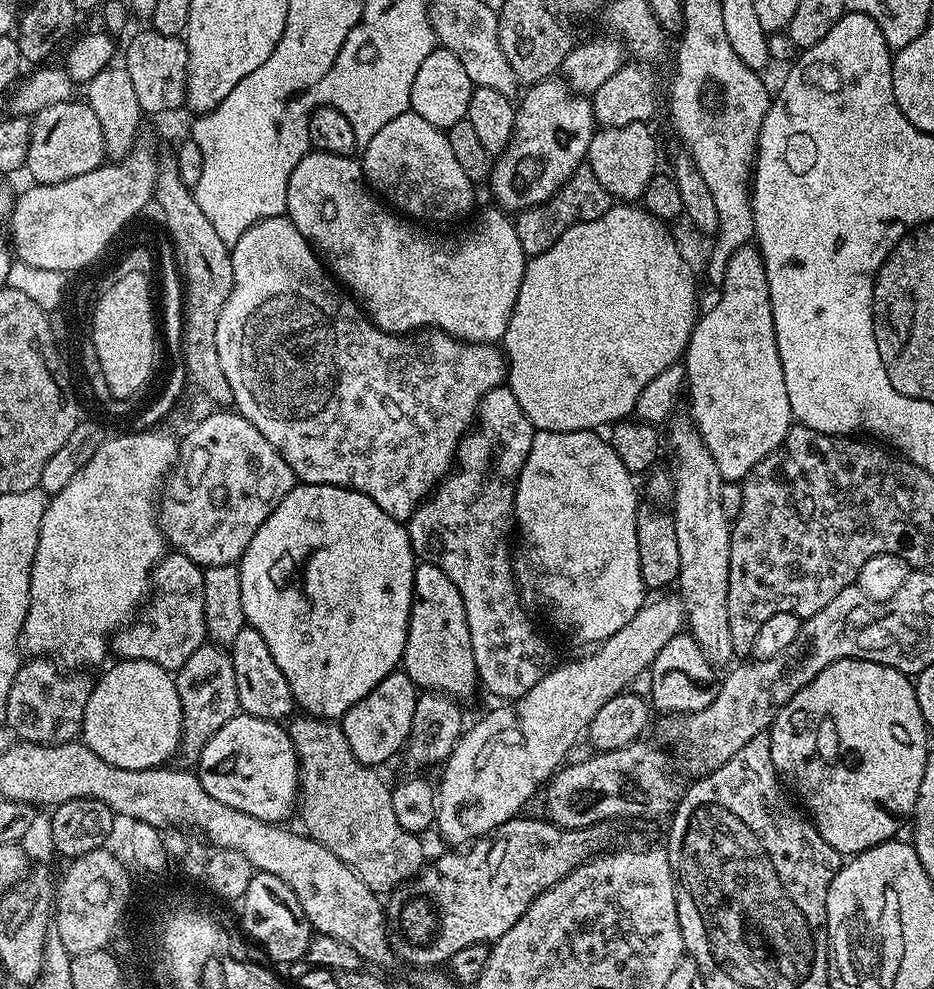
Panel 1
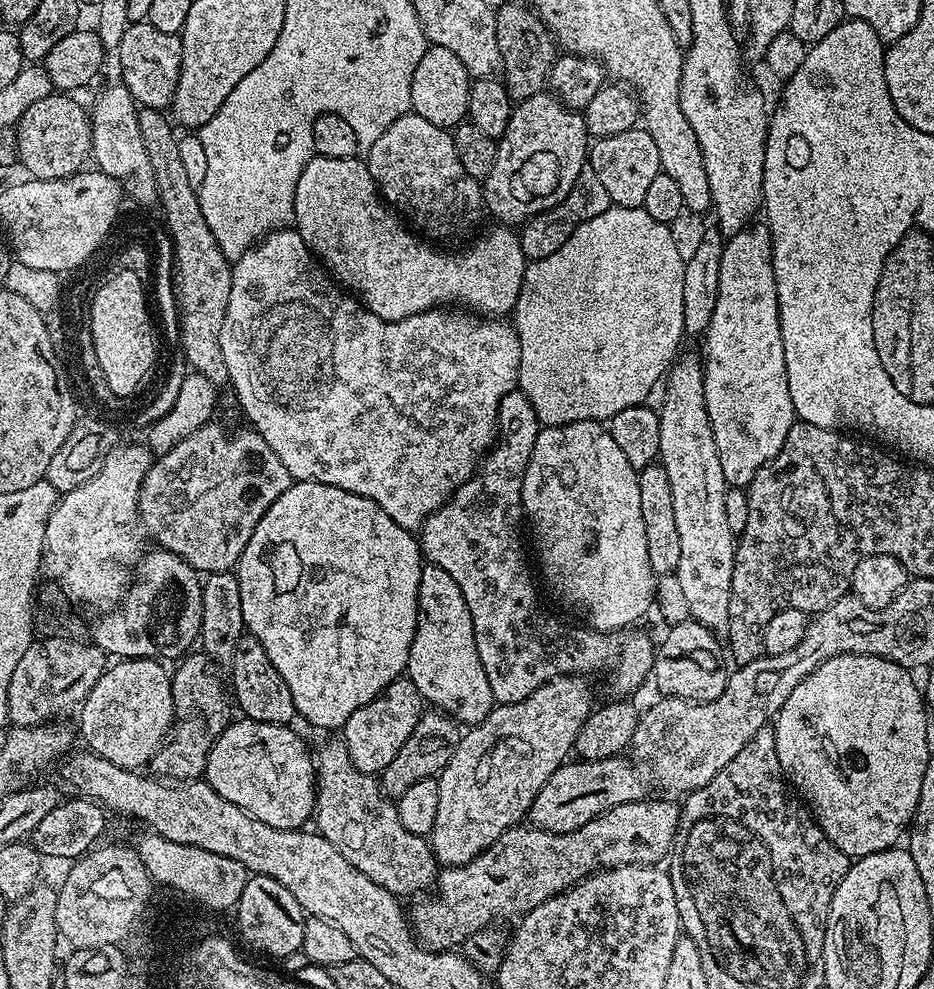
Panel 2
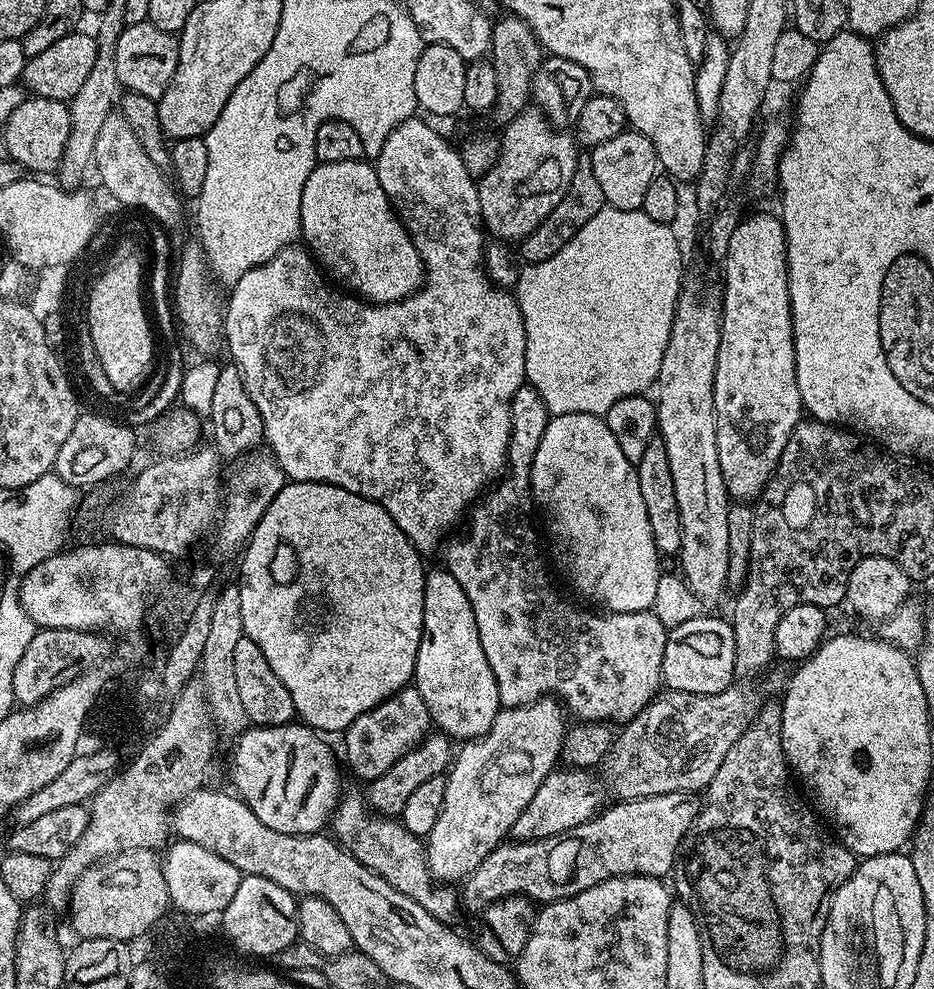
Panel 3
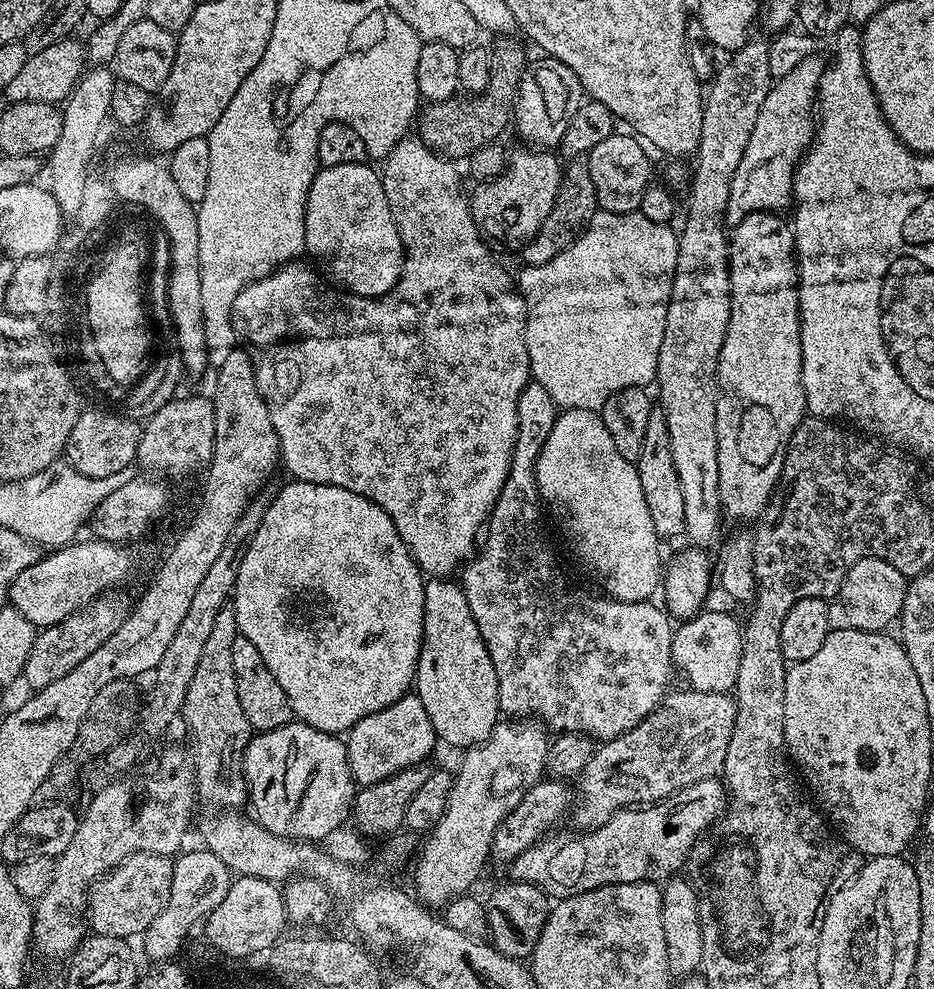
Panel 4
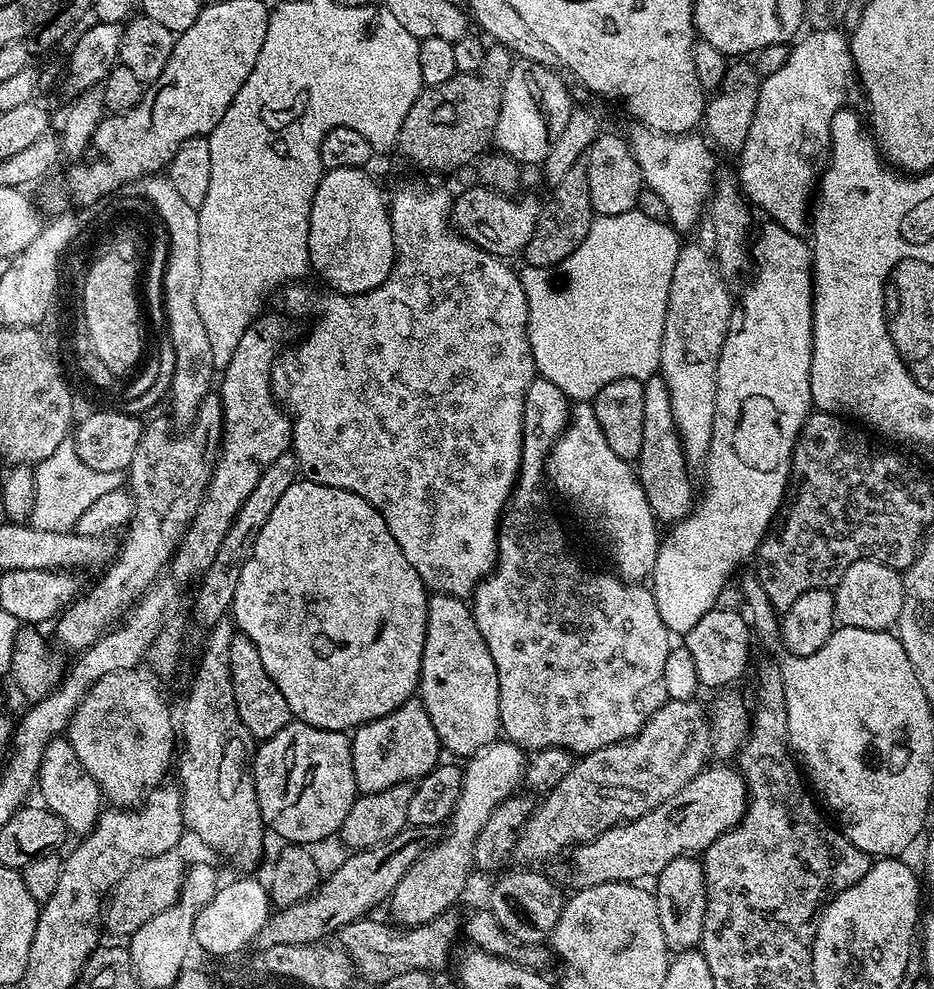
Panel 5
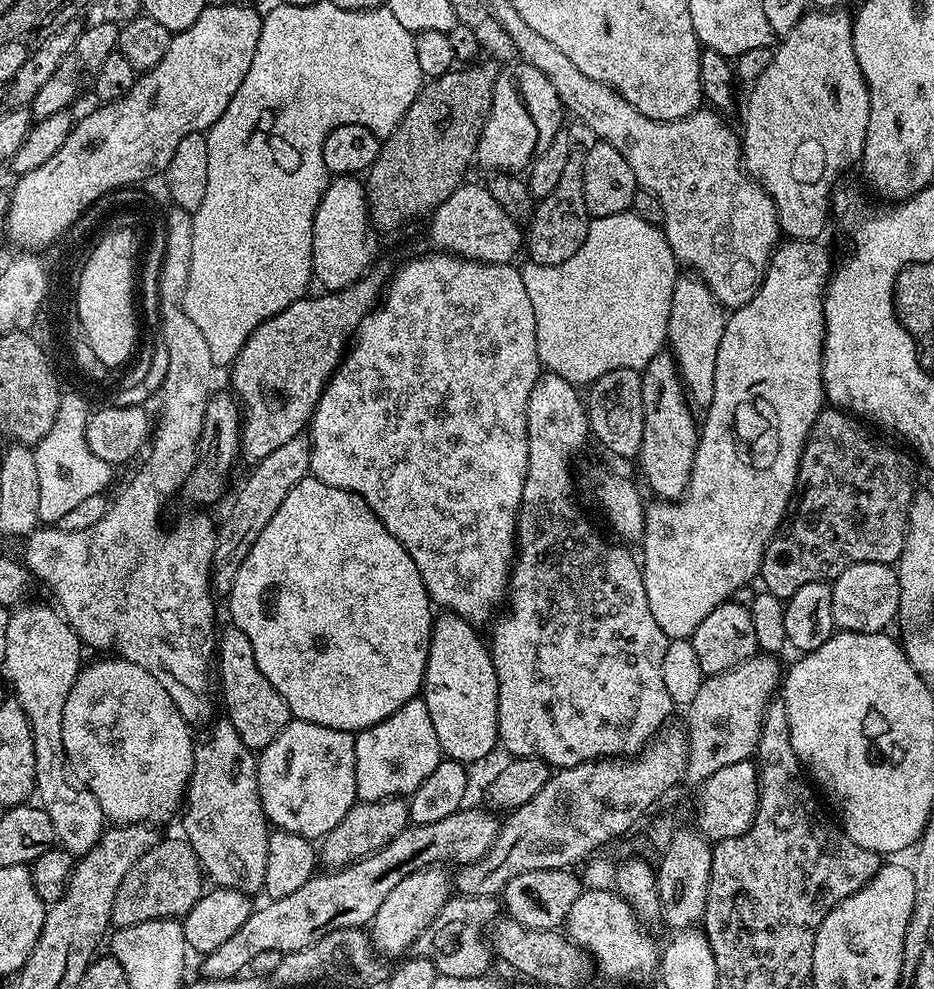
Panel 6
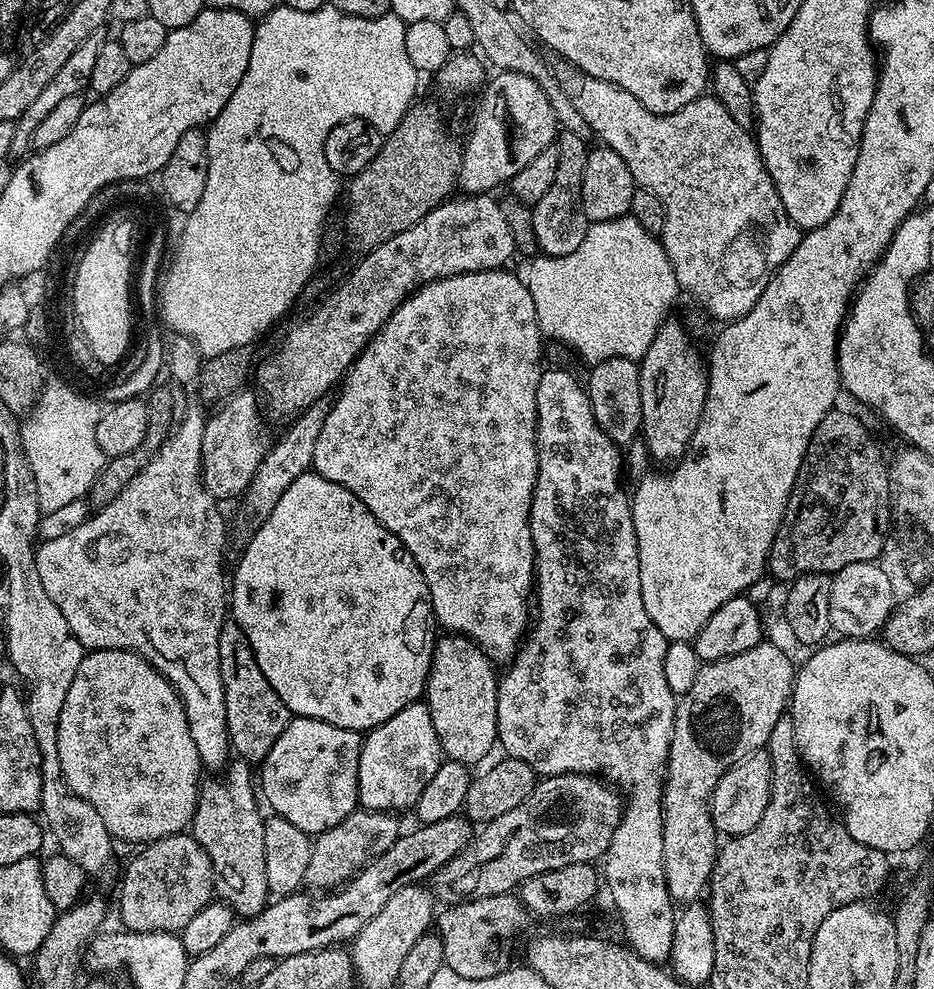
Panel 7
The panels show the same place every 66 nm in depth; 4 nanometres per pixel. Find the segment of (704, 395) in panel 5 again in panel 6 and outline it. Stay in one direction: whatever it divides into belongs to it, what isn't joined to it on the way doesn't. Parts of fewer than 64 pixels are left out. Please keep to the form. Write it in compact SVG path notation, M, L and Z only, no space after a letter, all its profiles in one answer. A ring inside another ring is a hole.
M695 274L676 277L670 302L667 347L676 360L684 380L685 393L696 410L706 410L714 398L714 366L718 362L718 346L722 343L726 309L714 298L704 281Z

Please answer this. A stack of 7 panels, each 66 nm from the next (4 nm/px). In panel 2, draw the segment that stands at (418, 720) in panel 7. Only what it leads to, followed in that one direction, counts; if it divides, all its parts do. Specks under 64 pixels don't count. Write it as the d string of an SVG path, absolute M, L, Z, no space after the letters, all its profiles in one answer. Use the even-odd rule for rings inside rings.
M407 678L390 682L386 690L366 706L354 710L342 729L342 739L350 754L350 762L358 766L358 770L379 774L398 755L398 750L406 743L406 738L414 734L414 726L418 726L418 718L426 710L426 701L421 696L418 686Z

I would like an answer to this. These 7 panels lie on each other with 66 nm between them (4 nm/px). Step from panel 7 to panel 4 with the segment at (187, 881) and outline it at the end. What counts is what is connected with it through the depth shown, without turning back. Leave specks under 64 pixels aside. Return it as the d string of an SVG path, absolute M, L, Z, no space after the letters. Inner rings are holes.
M139 852L101 876L88 890L86 913L91 931L119 940L139 937L162 914L170 898L173 857Z

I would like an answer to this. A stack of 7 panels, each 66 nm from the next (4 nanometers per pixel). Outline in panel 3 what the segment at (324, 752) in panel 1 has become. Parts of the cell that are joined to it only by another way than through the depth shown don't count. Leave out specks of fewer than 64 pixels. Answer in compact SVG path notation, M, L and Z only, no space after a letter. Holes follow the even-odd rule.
M356 792L341 795L339 804L332 814L330 832L337 844L349 852L362 866L374 874L386 878L394 890L402 890L406 898L414 898L418 906L425 908L436 920L449 926L455 925L456 915L462 912L462 900L455 887L437 882L428 875L428 849L419 836L410 834L399 819L381 816L366 810L366 800Z

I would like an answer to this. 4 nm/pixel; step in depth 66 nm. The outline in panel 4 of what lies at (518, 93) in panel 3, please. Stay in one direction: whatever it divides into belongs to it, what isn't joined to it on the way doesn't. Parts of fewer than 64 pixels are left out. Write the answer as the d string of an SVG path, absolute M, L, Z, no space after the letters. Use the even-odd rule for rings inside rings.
M515 35L496 36L493 44L490 44L492 57L490 58L490 86L487 92L460 94L451 100L439 100L436 104L428 104L419 113L418 139L427 148L433 148L435 152L447 156L453 162L460 162L472 156L474 150L487 144L497 143L501 139L500 135L507 128L509 131L514 120L520 75L529 63L523 46L516 39Z

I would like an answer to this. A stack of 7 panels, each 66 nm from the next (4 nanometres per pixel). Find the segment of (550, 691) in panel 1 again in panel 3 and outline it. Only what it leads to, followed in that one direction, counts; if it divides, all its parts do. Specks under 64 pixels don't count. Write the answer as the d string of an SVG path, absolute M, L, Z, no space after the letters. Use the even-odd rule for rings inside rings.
M545 698L532 704L523 704L521 708L504 708L494 718L494 726L486 730L477 740L467 741L464 748L455 753L446 773L446 798L442 798L442 814L434 822L434 830L426 838L428 849L428 875L437 882L463 881L491 854L497 846L505 843L511 833L518 814L530 806L538 786L557 767L560 751L564 745L565 709L559 700Z

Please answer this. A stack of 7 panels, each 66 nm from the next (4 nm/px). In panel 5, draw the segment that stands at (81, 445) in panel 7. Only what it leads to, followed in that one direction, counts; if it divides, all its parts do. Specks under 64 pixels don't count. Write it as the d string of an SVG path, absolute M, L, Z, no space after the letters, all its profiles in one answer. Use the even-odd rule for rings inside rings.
M66 443L41 464L35 465L36 497L32 507L30 523L38 530L51 532L71 532L76 527L78 518L86 514L86 509L102 494L110 494L110 490L124 488L126 476L123 472L99 472L86 466L82 458L78 458L75 444Z

